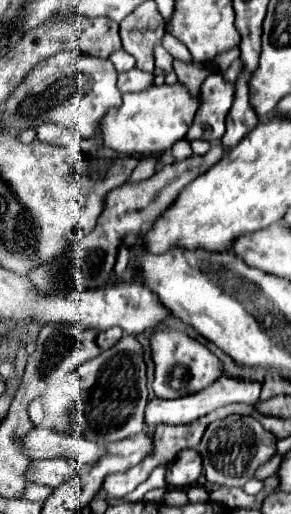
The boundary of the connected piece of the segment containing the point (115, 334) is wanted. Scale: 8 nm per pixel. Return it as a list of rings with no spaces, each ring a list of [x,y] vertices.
[[[109,328],[97,334],[97,346],[99,350],[109,350],[113,344],[117,344],[117,340],[123,336],[121,328]]]

